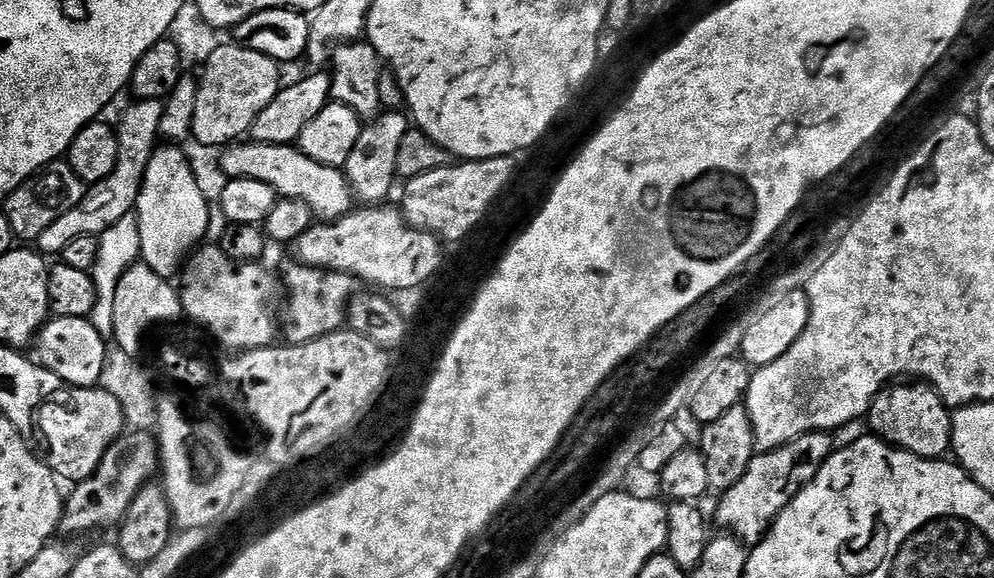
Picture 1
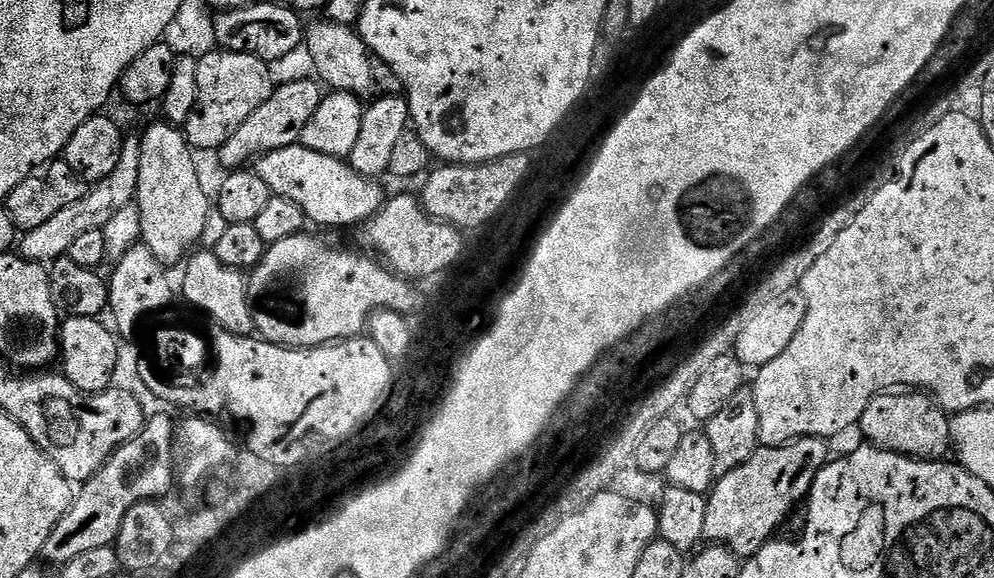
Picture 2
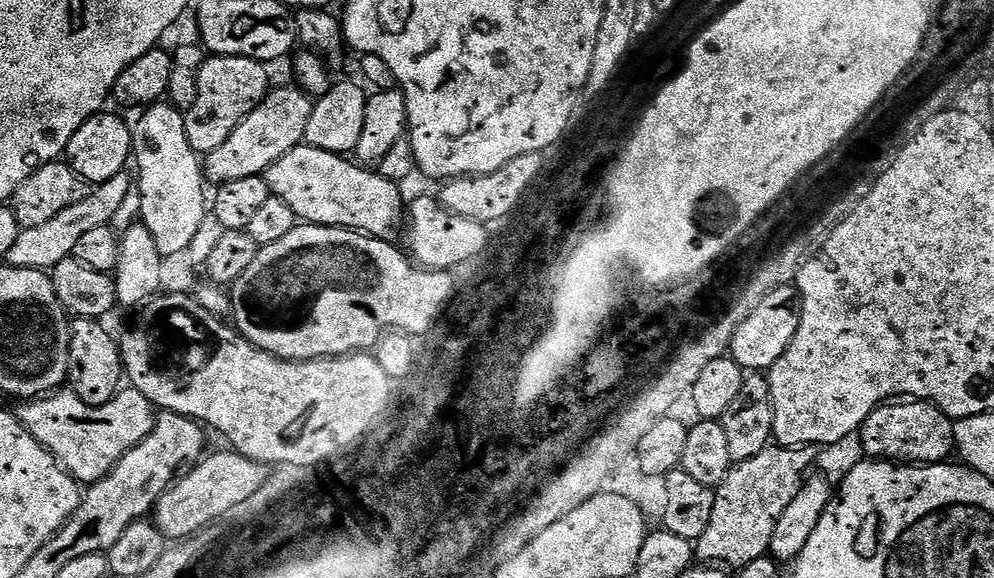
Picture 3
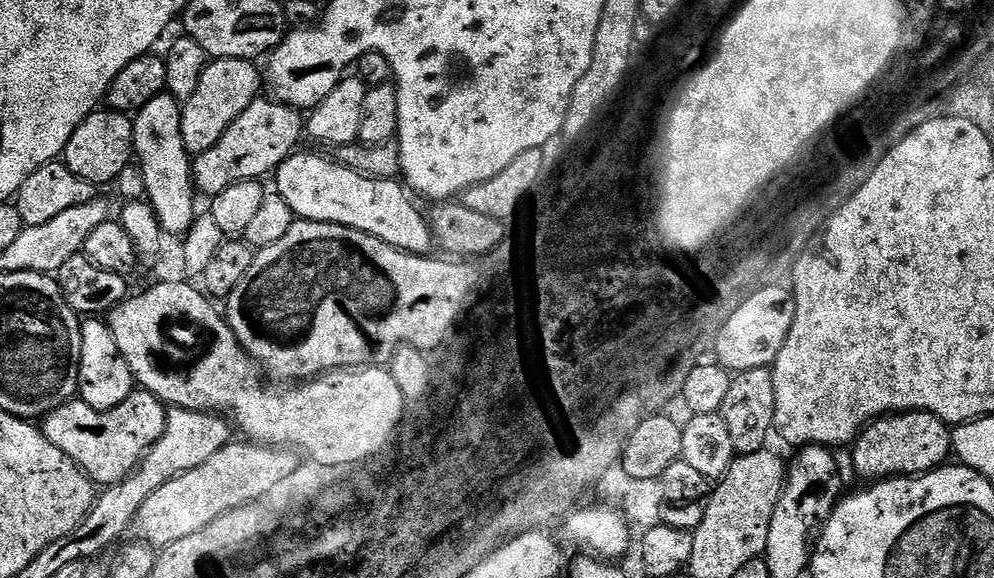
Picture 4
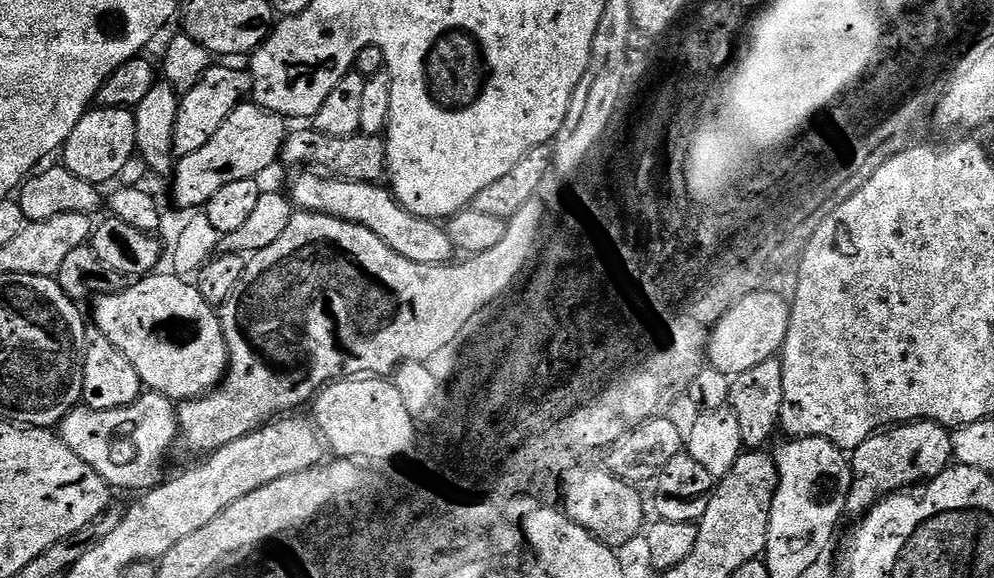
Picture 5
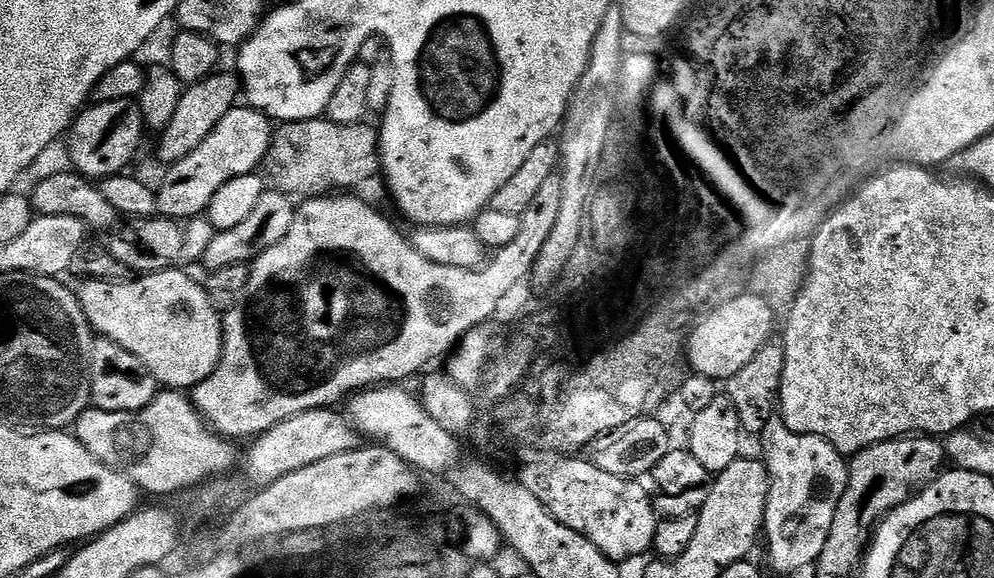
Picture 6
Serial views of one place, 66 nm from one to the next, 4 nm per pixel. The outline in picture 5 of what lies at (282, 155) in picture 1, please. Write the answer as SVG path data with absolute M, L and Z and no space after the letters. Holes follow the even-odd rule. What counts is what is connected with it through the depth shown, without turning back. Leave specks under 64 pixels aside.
M304 170L292 184L290 199L297 209L305 212L324 212L340 220L349 220L366 226L386 246L393 248L402 258L423 264L447 264L457 255L458 249L452 243L447 227L443 223L427 220L406 210L387 187L379 183L363 184L357 180L329 178L316 170ZM325 176L325 177L324 177ZM332 179L332 180L327 180ZM384 187L384 188L380 188Z

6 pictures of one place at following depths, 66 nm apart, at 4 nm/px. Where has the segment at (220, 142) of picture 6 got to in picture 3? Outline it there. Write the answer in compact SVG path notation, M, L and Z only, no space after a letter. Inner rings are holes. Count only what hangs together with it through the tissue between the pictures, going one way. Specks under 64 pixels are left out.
M273 87L253 112L242 118L238 126L234 126L234 134L230 134L230 138L226 138L218 150L207 153L202 164L203 171L211 183L213 180L213 185L234 182L237 178L264 176L268 168L274 166L278 158L282 158L282 154L290 154L290 150L304 143L314 100L303 88L291 87Z

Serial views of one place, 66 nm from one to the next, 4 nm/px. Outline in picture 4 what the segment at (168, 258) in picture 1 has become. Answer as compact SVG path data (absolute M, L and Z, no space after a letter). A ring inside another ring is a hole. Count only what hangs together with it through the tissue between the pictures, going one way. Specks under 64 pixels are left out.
M165 90L158 94L158 98L146 102L142 110L135 112L132 122L133 153L146 180L146 198L165 233L179 236L190 229L196 218L196 211L193 210L196 191L192 178L192 160L182 142L181 107L181 101L174 99Z

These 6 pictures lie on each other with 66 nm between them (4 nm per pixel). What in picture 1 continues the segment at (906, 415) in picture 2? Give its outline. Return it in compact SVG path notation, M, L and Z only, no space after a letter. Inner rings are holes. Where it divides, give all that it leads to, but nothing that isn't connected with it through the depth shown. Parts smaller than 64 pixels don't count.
M896 382L883 388L868 407L866 423L888 444L927 460L947 457L952 446L952 412L927 382Z

